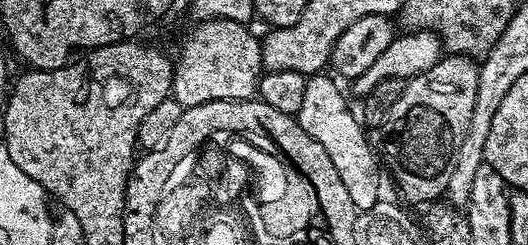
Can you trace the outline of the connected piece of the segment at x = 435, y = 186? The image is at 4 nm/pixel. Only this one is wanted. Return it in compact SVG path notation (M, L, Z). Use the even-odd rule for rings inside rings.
M464 54L443 56L427 72L406 81L402 95L386 116L383 125L385 143L382 144L380 153L383 155L388 177L389 174L393 177L394 184L401 189L401 194L407 201L432 204L444 195L447 184L451 184L451 172L455 172L457 153L463 144L463 136L467 136L471 112L475 112L475 92L479 92L478 69L478 63L472 58L466 58Z

